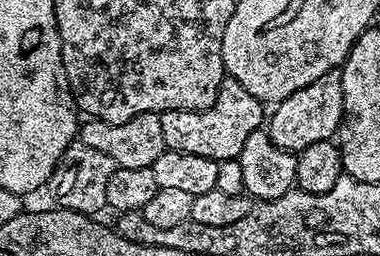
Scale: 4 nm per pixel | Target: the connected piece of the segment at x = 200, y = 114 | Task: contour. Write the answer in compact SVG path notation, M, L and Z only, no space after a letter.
M224 77L217 100L209 108L165 110L159 114L159 119L168 150L193 152L193 156L209 156L209 160L220 163L238 159L241 148L245 148L245 140L249 140L249 136L253 136L253 132L264 125L265 106L257 100L257 96L245 92L237 80Z

